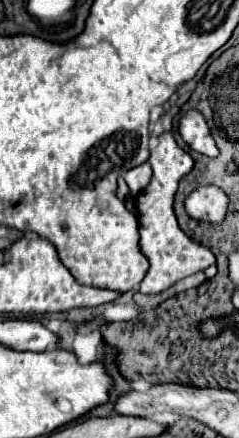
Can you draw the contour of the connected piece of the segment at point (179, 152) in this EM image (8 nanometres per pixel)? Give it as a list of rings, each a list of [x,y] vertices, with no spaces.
[[[163,132],[157,138],[157,144],[150,150],[149,164],[153,171],[151,182],[145,190],[141,190],[135,196],[137,206],[137,218],[139,218],[139,236],[141,236],[141,250],[149,258],[149,270],[147,278],[141,282],[143,294],[161,294],[167,288],[171,288],[177,281],[205,270],[209,264],[215,262],[215,256],[211,248],[203,242],[197,242],[189,238],[177,224],[175,210],[173,210],[173,198],[179,186],[179,180],[191,172],[193,158],[179,144],[175,142],[171,132]]]

